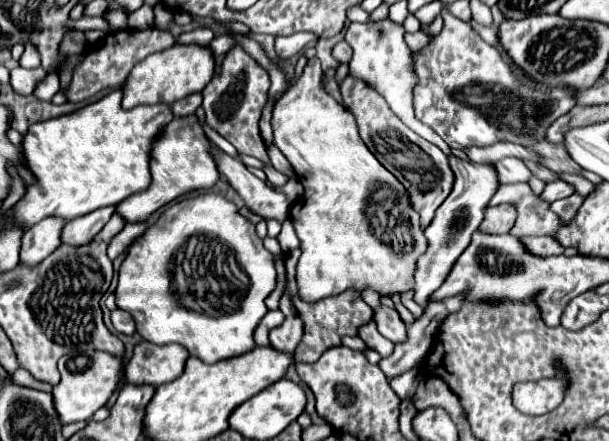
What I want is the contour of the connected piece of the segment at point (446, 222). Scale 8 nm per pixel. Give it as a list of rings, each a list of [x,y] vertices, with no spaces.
[[[451,156],[449,162],[455,172],[455,184],[453,184],[453,190],[447,196],[447,200],[435,210],[435,218],[431,220],[431,224],[425,230],[425,236],[429,240],[429,252],[425,252],[425,256],[421,256],[421,260],[417,262],[417,272],[415,272],[413,300],[421,308],[427,308],[433,302],[433,292],[445,282],[445,278],[449,276],[457,258],[471,244],[471,234],[479,228],[483,214],[485,214],[485,206],[491,200],[491,196],[495,194],[495,190],[499,188],[497,174],[489,164],[463,162],[457,156]]]

